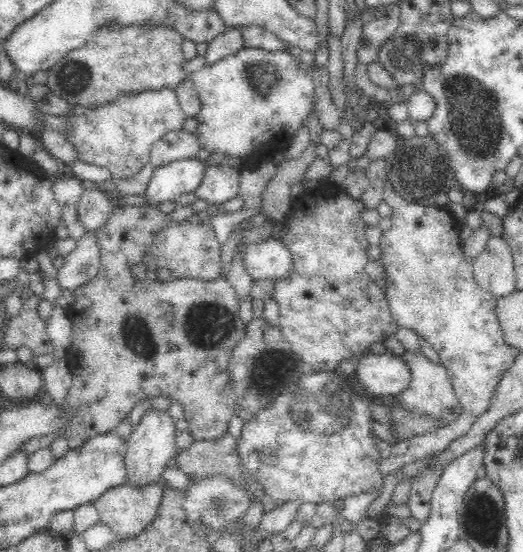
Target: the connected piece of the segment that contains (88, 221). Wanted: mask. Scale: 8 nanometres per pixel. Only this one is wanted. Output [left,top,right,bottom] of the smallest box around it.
[76,187,112,232]

